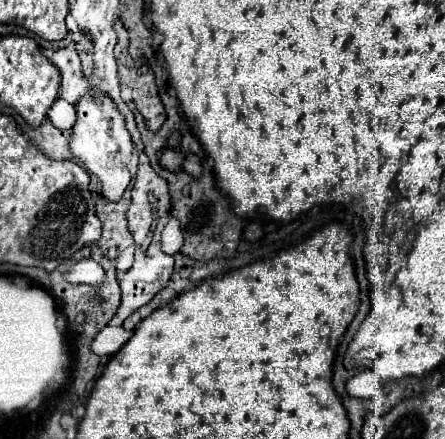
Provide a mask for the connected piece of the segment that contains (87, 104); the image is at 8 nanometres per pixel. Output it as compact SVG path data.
M92 94L80 100L76 114L78 114L78 120L76 120L76 126L72 128L70 150L92 174L98 176L102 184L102 196L110 202L118 202L132 180L130 162L134 158L134 146L124 126L124 118L116 110L110 98L104 96L102 100L98 100Z

